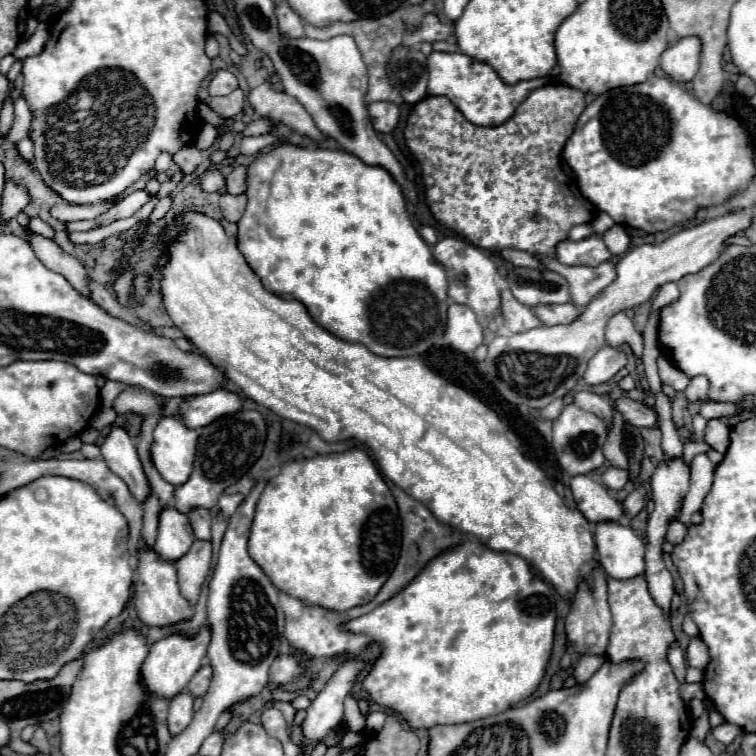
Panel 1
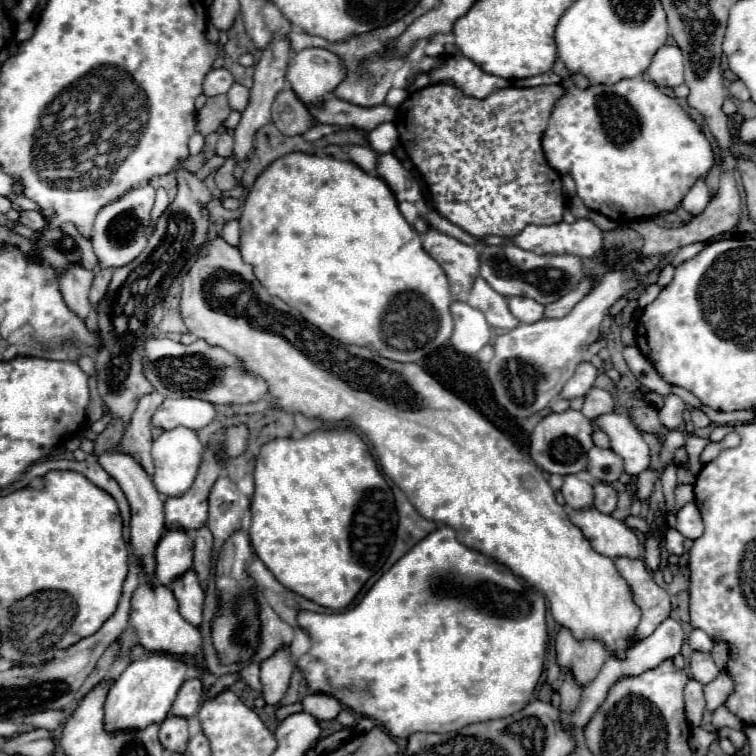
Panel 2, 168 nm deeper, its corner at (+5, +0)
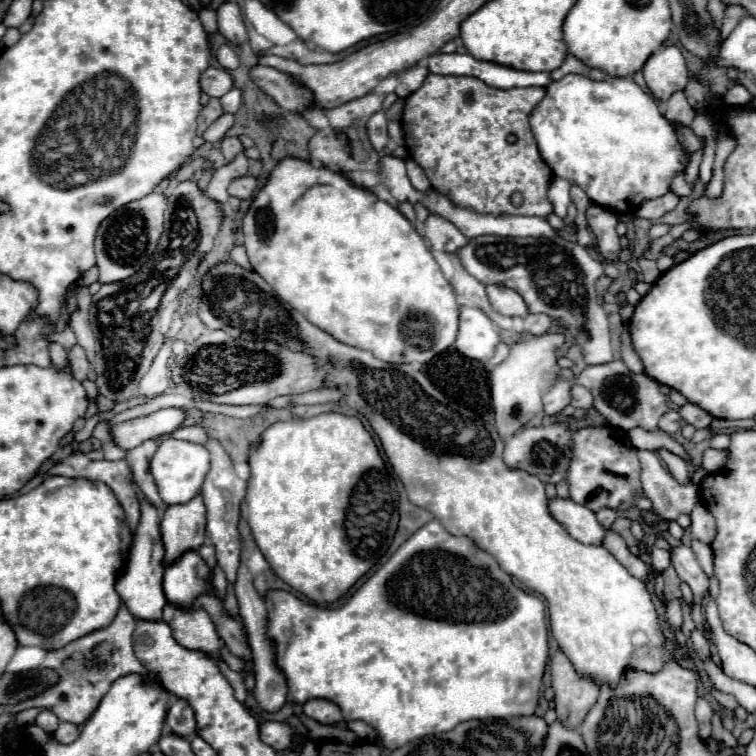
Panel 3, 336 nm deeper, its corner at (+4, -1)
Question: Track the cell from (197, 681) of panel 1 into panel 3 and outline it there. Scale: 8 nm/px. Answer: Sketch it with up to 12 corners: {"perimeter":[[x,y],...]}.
{"perimeter":[[182,698],[168,704],[166,722],[178,736],[196,730],[196,716]]}

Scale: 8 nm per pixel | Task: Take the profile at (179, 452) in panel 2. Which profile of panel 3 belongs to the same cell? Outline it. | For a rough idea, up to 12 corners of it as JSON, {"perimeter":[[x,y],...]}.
{"perimeter":[[168,436],[150,470],[168,506],[198,494],[208,468],[202,444]]}

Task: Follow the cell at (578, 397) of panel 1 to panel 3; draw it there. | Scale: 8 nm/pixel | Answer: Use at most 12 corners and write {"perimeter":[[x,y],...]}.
{"perimeter":[[636,450],[642,490],[664,520],[698,504],[694,482],[680,486],[656,452]]}

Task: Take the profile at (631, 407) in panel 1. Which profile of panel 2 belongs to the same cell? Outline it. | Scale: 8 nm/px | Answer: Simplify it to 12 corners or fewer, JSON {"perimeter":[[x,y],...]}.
{"perimeter":[[589,389],[581,413],[595,419],[603,413],[619,413],[613,395]]}

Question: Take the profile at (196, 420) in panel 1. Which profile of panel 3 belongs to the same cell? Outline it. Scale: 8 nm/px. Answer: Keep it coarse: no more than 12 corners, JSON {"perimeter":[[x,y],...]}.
{"perimeter":[[174,406],[114,426],[112,438],[130,450],[170,436],[186,412]]}

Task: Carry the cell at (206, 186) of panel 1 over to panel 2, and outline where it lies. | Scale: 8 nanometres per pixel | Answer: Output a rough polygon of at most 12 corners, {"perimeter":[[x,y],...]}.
{"perimeter":[[233,157],[215,173],[215,183],[221,191],[239,185],[235,179]]}

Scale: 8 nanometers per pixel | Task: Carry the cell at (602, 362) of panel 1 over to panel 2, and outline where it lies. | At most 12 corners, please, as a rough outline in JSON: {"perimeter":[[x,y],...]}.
{"perimeter":[[591,363],[577,365],[561,391],[563,399],[583,397],[597,377]]}

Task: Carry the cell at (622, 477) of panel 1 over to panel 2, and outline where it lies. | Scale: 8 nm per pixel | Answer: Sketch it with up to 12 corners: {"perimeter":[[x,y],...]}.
{"perimeter":[[605,483],[593,485],[593,507],[605,515],[617,507],[617,493]]}

